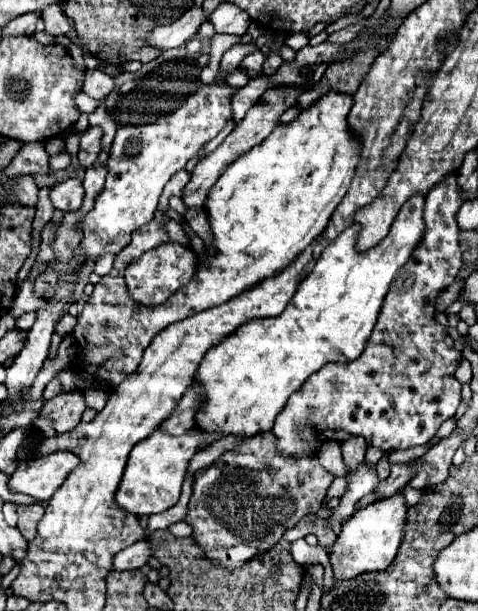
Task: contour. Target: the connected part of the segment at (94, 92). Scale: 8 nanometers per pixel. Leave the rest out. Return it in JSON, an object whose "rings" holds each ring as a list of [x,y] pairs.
{"rings":[[[86,69],[84,73],[84,87],[82,91],[92,97],[92,99],[104,99],[110,91],[114,89],[114,81],[112,77],[108,77],[104,71],[100,69]]]}

